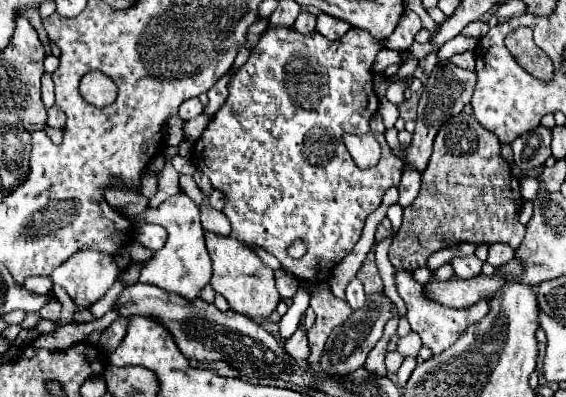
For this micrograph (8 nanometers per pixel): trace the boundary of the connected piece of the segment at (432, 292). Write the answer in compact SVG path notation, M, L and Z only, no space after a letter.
M480 274L480 278L474 280L460 280L460 278L450 278L446 282L428 282L426 292L430 298L452 306L452 308L466 308L472 306L474 302L478 302L480 298L492 298L490 294L494 294L500 284L506 282L502 280L502 276L494 274L494 276L484 276Z

